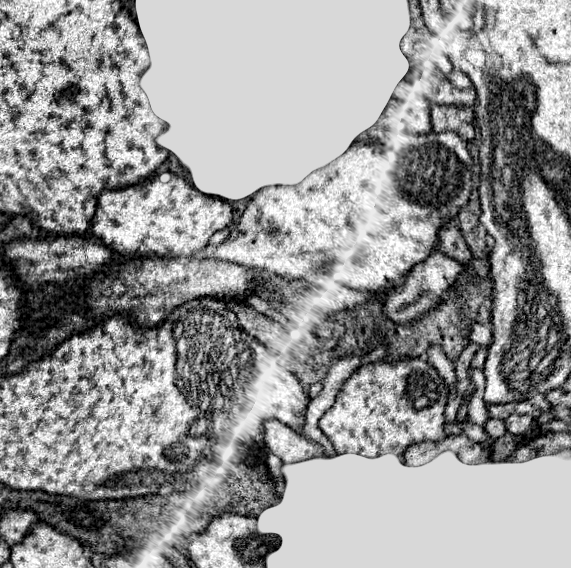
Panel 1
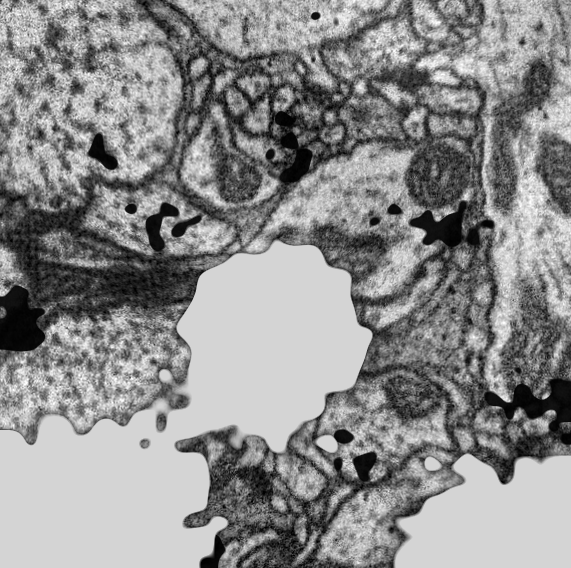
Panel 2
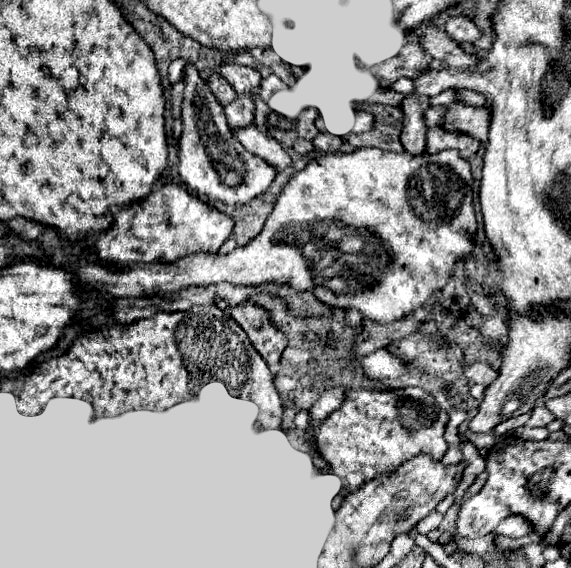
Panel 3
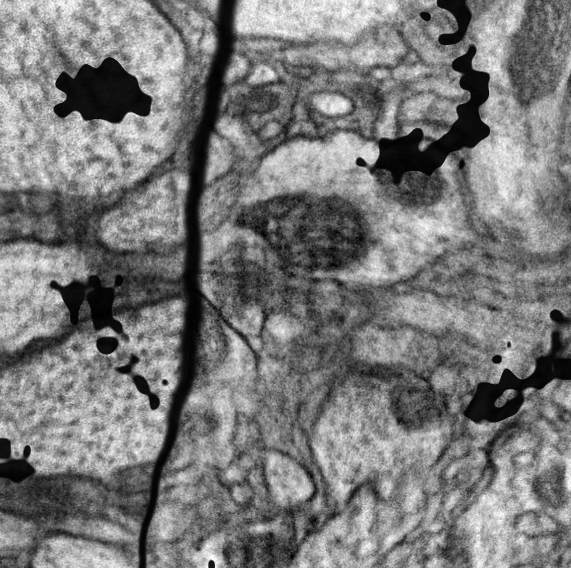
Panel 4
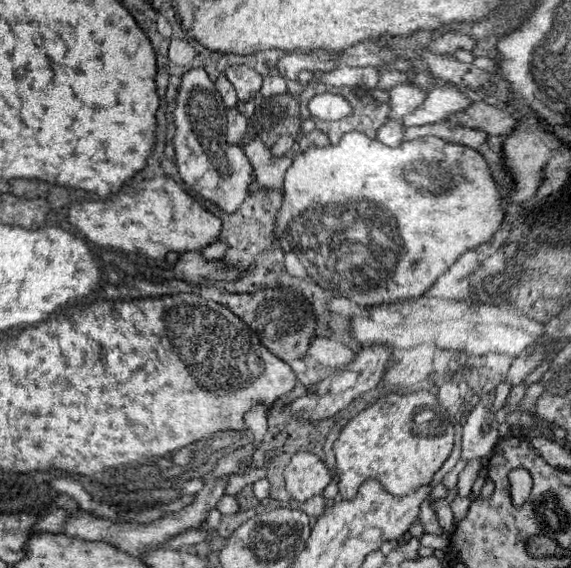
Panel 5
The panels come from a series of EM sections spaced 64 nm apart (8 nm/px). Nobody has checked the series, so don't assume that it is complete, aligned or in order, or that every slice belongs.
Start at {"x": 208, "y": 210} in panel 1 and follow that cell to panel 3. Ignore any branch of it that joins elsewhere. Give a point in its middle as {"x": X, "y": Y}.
{"x": 170, "y": 225}

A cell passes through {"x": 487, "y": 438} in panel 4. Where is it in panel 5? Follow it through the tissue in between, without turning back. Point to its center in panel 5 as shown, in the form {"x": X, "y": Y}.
{"x": 466, "y": 480}

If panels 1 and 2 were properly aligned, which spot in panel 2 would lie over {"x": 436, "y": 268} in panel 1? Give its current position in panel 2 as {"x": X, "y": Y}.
{"x": 433, "y": 264}

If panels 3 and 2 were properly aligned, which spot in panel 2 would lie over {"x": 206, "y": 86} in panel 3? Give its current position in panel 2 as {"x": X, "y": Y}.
{"x": 223, "y": 95}

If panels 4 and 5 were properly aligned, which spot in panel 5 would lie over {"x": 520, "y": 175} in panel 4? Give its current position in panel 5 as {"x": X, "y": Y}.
{"x": 545, "y": 165}

